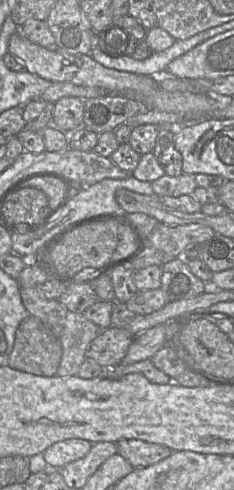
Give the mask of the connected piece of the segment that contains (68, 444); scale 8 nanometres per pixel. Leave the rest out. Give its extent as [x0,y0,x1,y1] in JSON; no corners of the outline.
[42,438,92,470]

